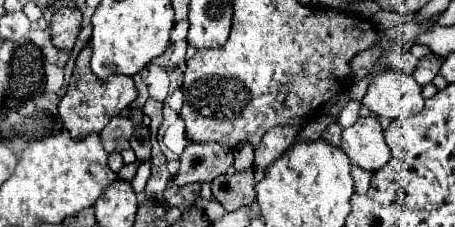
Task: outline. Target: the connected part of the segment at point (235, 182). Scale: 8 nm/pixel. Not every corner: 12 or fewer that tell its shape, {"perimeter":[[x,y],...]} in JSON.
{"perimeter":[[255,165],[213,181],[225,211],[251,205],[265,171]]}

